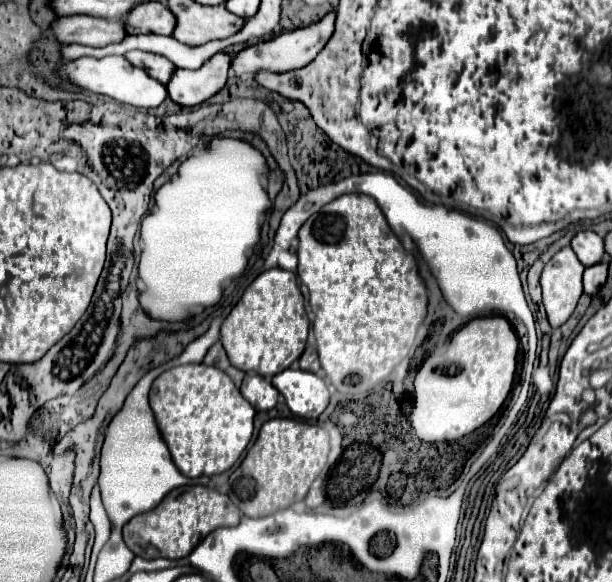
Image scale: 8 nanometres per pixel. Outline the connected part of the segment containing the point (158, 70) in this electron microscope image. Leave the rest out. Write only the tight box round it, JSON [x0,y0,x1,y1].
[125,50,177,84]

